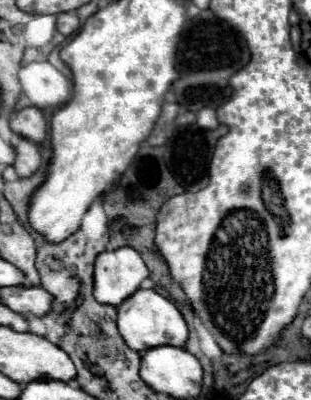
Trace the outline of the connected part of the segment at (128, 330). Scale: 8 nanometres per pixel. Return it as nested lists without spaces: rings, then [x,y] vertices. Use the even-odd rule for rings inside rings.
[[[137,290],[129,298],[125,298],[117,306],[117,328],[125,344],[137,352],[145,352],[153,346],[163,346],[163,344],[183,346],[187,340],[187,324],[181,312],[175,308],[173,302],[169,302],[155,290]]]

